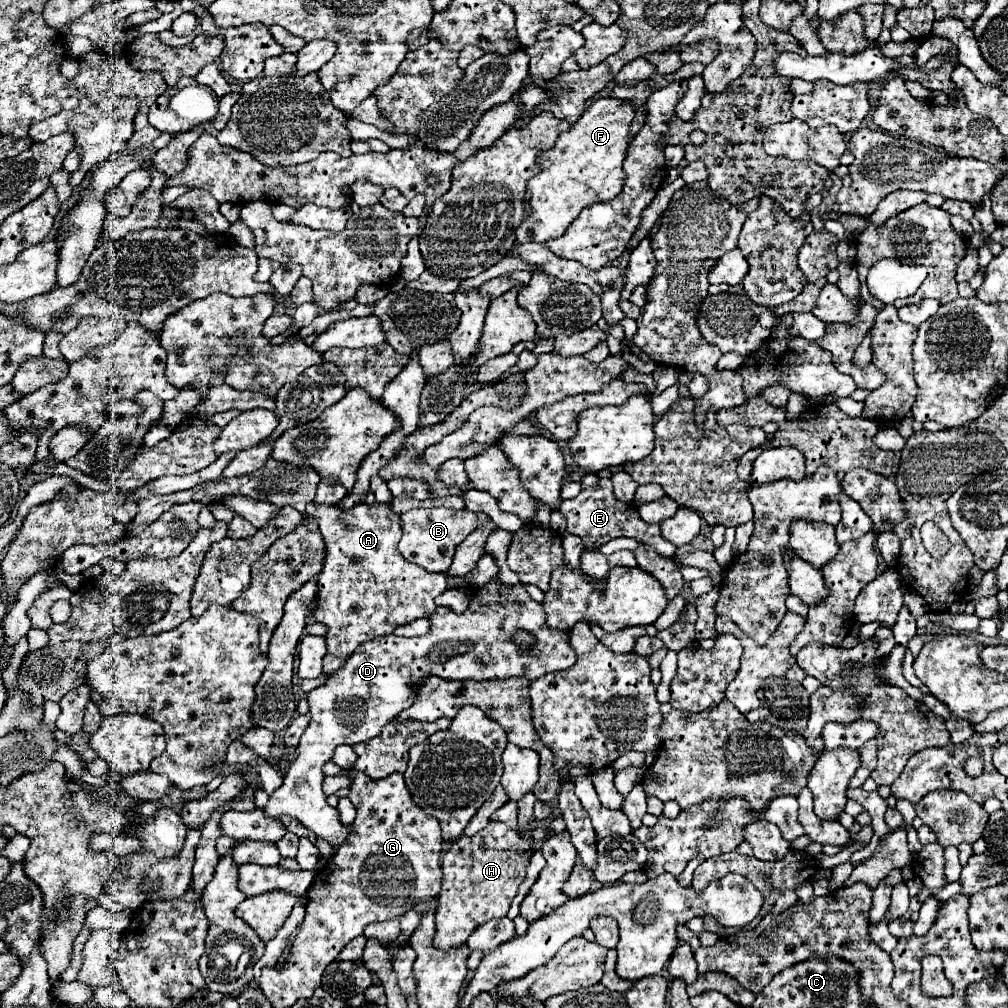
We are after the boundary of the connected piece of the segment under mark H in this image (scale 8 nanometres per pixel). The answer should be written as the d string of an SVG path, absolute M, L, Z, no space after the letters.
M490 822L476 836L460 836L450 844L448 854L442 854L442 890L438 896L436 936L438 950L450 950L464 944L468 936L492 918L506 916L520 882L526 876L526 866L534 854L534 846L518 832L500 822Z

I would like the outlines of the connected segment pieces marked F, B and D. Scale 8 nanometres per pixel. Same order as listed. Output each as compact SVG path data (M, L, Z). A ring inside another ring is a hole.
M610 96L598 98L568 132L562 132L552 150L540 154L538 164L542 172L528 182L528 204L532 212L516 230L520 244L546 242L562 236L582 208L596 202L608 202L622 192L626 182L622 162L632 142L630 124L634 114L636 106L632 100L618 100Z
M418 508L402 514L402 540L398 542L400 554L412 562L422 566L426 572L446 572L452 564L452 556L456 548L464 542L468 532L478 528L476 514L470 510L450 510L450 508Z
M492 578L488 584L472 588L470 606L464 614L458 616L448 608L436 608L430 624L430 632L418 638L398 638L390 634L360 644L344 668L336 670L324 686L308 692L310 726L298 744L298 756L290 764L284 784L270 796L264 808L266 816L292 816L338 848L348 838L350 826L342 826L336 808L326 802L326 794L322 792L322 766L332 758L336 746L358 744L378 736L392 718L414 704L422 678L492 680L526 676L536 680L576 664L570 634L548 628L542 604L534 602L522 584L506 586L498 578ZM520 630L534 636L530 648L514 642L514 634Z

